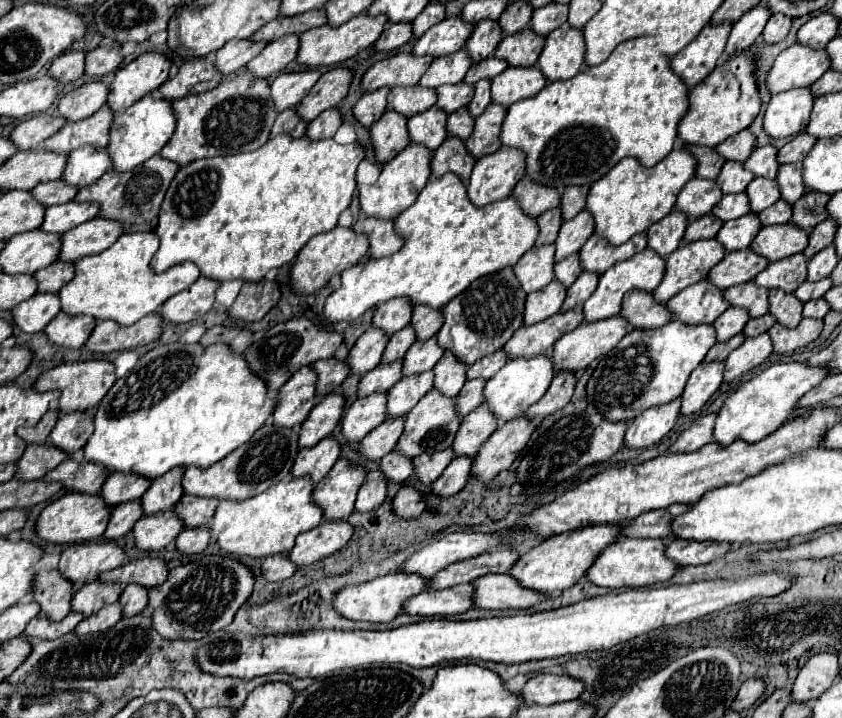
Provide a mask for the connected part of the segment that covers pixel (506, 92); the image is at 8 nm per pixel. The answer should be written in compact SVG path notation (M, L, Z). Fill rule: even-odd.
M537 65L533 67L507 67L501 75L493 79L491 97L493 103L511 107L513 103L537 95L547 85L545 75Z

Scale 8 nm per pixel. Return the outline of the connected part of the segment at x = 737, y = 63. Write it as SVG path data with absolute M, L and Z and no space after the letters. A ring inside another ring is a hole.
M745 50L725 59L723 66L717 67L701 83L697 83L689 95L691 109L679 123L679 137L689 145L717 147L727 137L749 127L761 111L761 97L759 97L755 71L757 71L755 55L752 56Z

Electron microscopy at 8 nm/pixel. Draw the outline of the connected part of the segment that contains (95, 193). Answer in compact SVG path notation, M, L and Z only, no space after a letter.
M155 155L135 171L127 171L127 173L107 171L99 181L95 181L89 187L83 187L77 193L75 201L99 201L101 203L99 217L117 219L119 223L123 223L125 233L153 231L157 227L159 209L161 209L165 191L167 191L169 183L173 181L177 169L179 169L177 163L173 163L161 155Z

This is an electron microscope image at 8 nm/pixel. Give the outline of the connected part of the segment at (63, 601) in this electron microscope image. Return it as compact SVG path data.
M53 569L37 573L33 599L41 605L41 613L49 615L53 621L61 621L71 613L73 593L73 583L69 583L61 571Z

